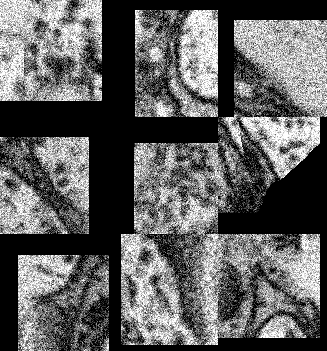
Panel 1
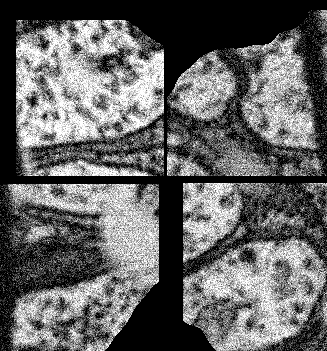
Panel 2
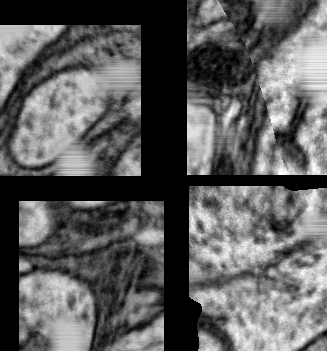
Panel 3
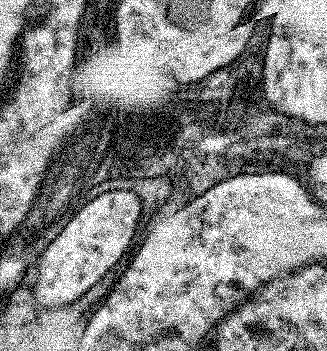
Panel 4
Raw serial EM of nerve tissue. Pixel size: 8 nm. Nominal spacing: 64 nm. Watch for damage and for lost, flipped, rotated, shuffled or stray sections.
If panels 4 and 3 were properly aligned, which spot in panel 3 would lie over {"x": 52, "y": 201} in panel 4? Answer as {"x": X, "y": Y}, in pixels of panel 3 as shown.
{"x": 101, "y": 151}

